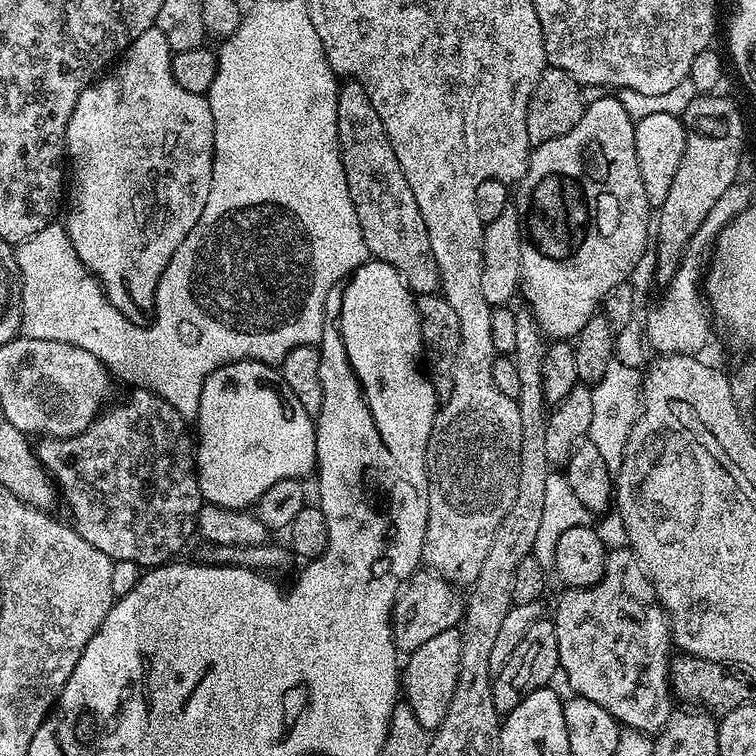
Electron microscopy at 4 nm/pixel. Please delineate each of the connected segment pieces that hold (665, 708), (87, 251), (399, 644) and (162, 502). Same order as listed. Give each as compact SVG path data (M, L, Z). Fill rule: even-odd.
M621 546L621 548L615 549L613 547L609 551L602 578L594 586L590 586L589 588L568 588L564 590L564 593L560 596L560 601L556 604L554 623L556 626L556 641L558 642L562 676L564 672L569 686L573 688L571 691L575 695L581 696L582 698L590 698L590 702L598 702L598 706L602 706L602 710L609 712L624 728L633 728L639 732L656 734L666 726L667 720L671 718L671 714L674 711L674 697L670 683L670 665L674 659L672 630L668 622L668 613L665 612L663 606L660 604L660 599L656 596L652 580L644 572L643 566L640 565L639 560L637 560L631 548Z
M153 26L150 30L146 30L146 34L138 34L138 38L134 38L131 46L120 53L111 71L101 75L99 79L89 84L86 90L82 90L82 94L78 94L74 114L70 114L70 122L64 135L66 156L70 161L70 191L66 196L68 237L78 254L78 258L82 258L88 271L100 281L106 299L123 316L130 318L134 324L144 324L153 315L158 282L162 278L174 250L178 250L178 246L182 246L182 242L186 242L186 234L190 234L190 230L194 230L198 218L202 218L202 210L206 210L206 198L210 198L214 118L210 114L210 106L203 95L184 90L175 80L174 74L171 72L173 53L174 48L170 43L170 38L166 34L162 34L160 28Z
M417 570L409 578L392 607L392 635L396 637L396 647L401 653L411 654L418 646L430 642L430 638L442 634L442 630L450 630L463 621L466 600L456 592L459 592L457 585L431 570Z
M136 388L121 404L116 404L113 408L111 406L105 407L100 415L95 416L78 434L57 437L45 436L35 441L34 447L36 456L40 459L40 465L52 477L59 495L62 497L62 504L68 507L68 512L72 515L70 517L72 527L76 529L79 536L86 538L86 542L90 542L90 546L98 546L98 550L102 550L102 554L106 554L111 560L134 562L144 570L155 568L179 557L176 555L183 550L184 543L191 538L192 532L194 536L197 531L196 518L202 507L202 497L196 477L193 433L186 421L178 414L178 410L174 410L174 406L170 406L170 402L166 402L161 396L154 395L153 392L149 392L147 388Z

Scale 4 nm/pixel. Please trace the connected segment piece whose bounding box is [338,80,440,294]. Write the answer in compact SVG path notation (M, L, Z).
M348 80L341 83L339 89L340 161L346 170L346 186L350 186L350 198L354 202L354 210L358 214L358 222L362 226L368 251L375 259L394 266L394 270L398 270L400 281L414 294L435 293L440 287L440 271L434 262L434 250L430 250L426 222L422 222L418 202L414 202L414 190L410 190L410 182L406 182L406 174L402 174L402 166L398 166L398 158L394 158L394 146L390 146L390 138L382 126L382 118L378 118L378 110L374 110L370 94L366 94L366 90L358 81Z

